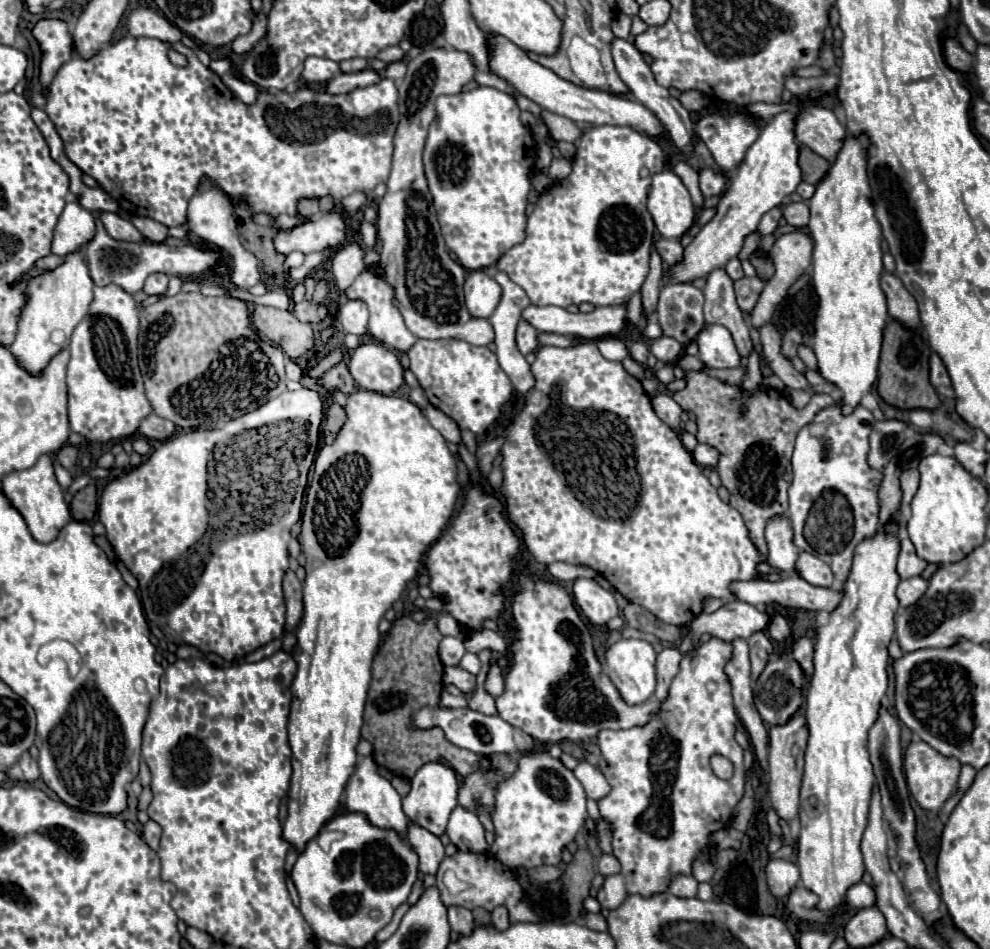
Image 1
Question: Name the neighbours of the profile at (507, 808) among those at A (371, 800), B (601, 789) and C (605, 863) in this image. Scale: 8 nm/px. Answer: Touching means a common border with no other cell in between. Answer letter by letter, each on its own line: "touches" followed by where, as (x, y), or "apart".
A: apart
B: touches (580, 783)
C: apart

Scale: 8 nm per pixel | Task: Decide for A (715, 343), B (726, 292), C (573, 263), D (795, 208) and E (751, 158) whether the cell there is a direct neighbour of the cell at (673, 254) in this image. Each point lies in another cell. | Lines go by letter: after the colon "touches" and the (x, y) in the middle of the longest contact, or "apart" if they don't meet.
A: apart
B: apart
C: touches (651, 240)
D: apart
E: touches (679, 259)

